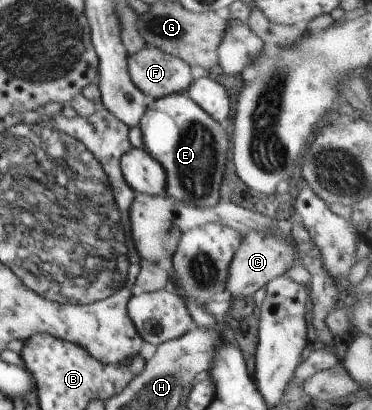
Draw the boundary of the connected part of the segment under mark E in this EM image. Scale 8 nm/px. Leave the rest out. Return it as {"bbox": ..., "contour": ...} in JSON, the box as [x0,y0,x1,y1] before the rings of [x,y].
{"bbox":[138,92,230,208],"contour":[[[180,92],[154,100],[148,105],[138,126],[145,150],[164,166],[168,196],[205,208],[220,203],[218,191],[230,147],[224,124],[204,111],[187,92]]]}

